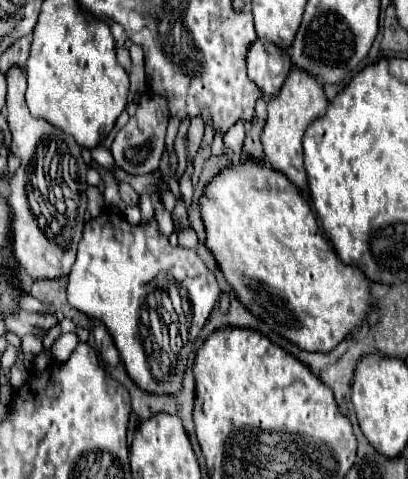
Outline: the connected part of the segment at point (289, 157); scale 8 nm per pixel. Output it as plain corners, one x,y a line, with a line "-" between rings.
293,67
289,77
285,79
281,91
269,101
267,111
267,123
261,135
263,141
263,151
265,151
265,161
279,173
283,173
299,191
309,191
307,187
307,173
303,167
303,133
307,129
307,125
315,119
319,119
321,115
325,115
327,109
327,99
323,93
323,87
315,81
315,77
311,77
309,73

